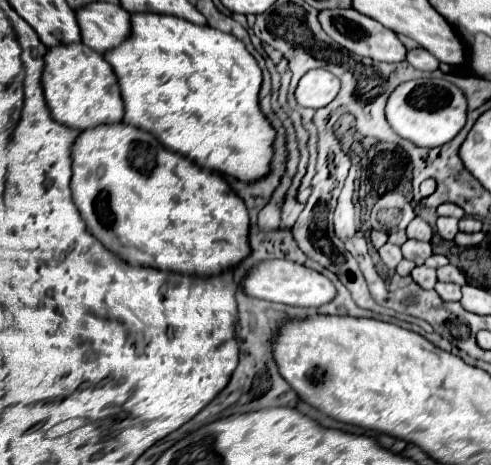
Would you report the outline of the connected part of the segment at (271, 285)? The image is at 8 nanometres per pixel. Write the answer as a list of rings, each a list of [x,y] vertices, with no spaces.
[[[267,260],[259,262],[255,270],[243,280],[243,290],[249,296],[261,298],[261,300],[271,300],[271,302],[281,302],[289,306],[299,306],[299,308],[319,308],[323,304],[329,304],[335,298],[335,286],[331,284],[329,278],[323,274],[305,268],[303,264],[287,262],[287,260]]]

